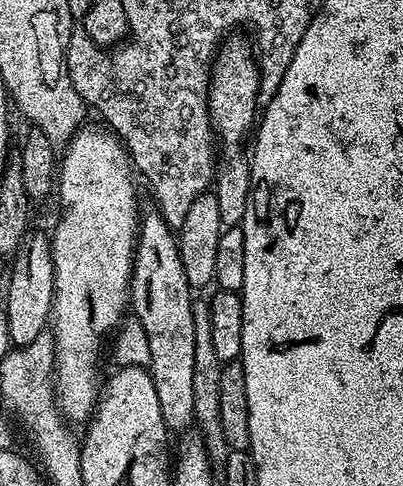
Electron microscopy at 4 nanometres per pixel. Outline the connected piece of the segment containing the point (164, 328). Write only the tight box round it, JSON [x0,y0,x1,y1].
[129,211,195,434]

